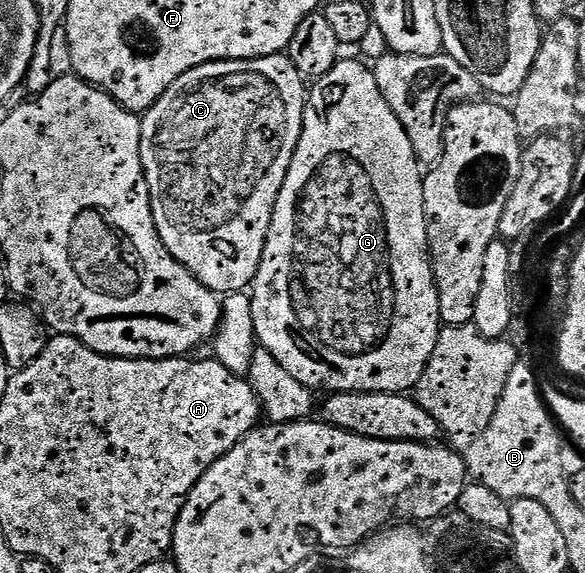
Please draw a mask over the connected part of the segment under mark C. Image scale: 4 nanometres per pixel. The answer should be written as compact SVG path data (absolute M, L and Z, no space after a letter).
M287 54L267 55L261 59L220 59L216 63L204 63L186 72L166 93L152 106L143 112L140 124L140 156L144 180L152 202L154 225L158 229L164 247L184 268L199 279L200 284L217 293L243 292L251 288L260 262L264 256L264 246L268 240L268 230L272 224L272 214L278 201L278 193L286 181L290 169L292 154L300 140L304 128L304 109L306 106L306 79L298 73Z

